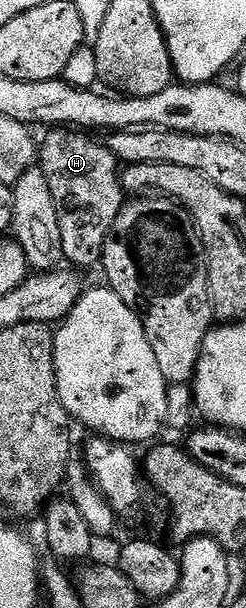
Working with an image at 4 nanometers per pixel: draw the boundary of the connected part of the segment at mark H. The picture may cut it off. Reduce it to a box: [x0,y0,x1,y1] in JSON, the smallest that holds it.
[40,127,124,270]

